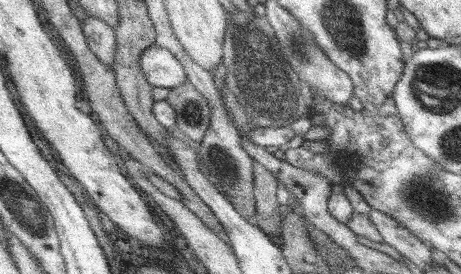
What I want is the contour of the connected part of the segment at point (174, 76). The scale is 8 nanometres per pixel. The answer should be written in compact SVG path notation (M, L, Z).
M155 44L145 48L139 56L139 67L147 82L154 88L177 88L186 80L186 73L181 62L171 52Z

